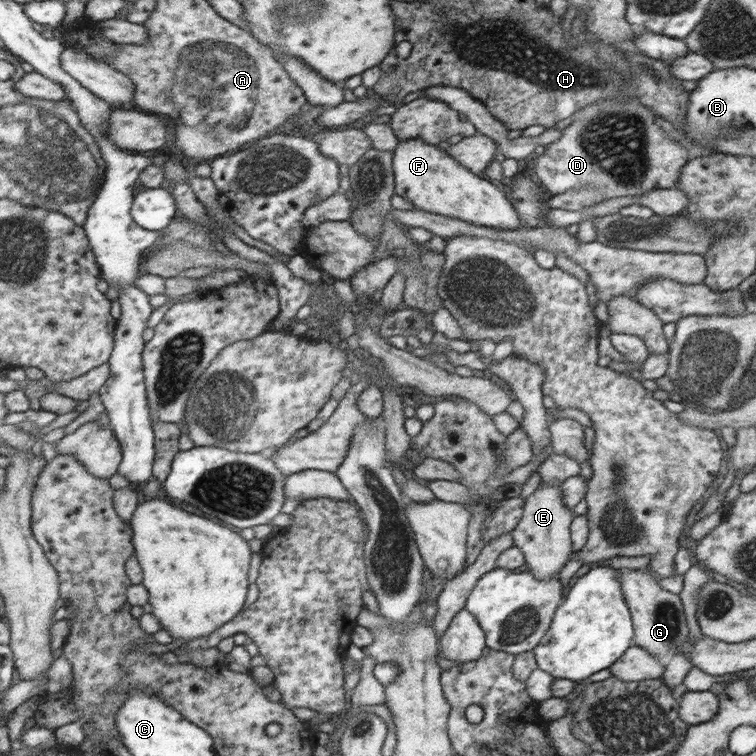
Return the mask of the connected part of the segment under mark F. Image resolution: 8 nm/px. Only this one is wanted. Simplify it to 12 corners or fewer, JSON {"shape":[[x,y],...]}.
{"shape":[[420,138],[392,152],[415,209],[521,227],[503,192]]}

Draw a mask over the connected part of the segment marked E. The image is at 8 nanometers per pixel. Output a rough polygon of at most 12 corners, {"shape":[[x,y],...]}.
{"shape":[[560,484],[524,500],[509,533],[537,580],[559,578],[573,546]]}

